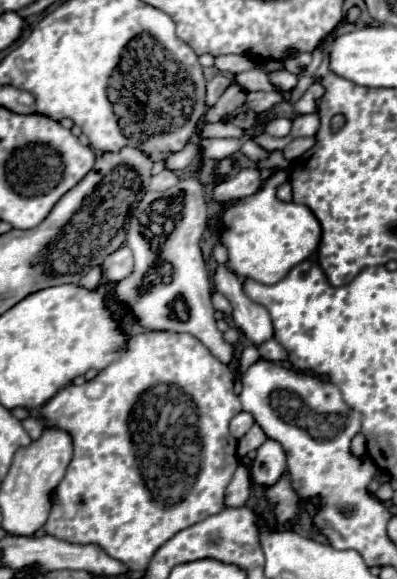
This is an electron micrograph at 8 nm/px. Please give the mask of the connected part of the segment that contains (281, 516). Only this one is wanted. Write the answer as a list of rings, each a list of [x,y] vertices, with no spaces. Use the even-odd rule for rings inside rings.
[[[282,476],[282,480],[278,480],[278,484],[274,484],[274,488],[266,488],[266,496],[270,502],[276,504],[276,516],[280,522],[288,522],[296,516],[298,496],[292,490],[286,476]]]

